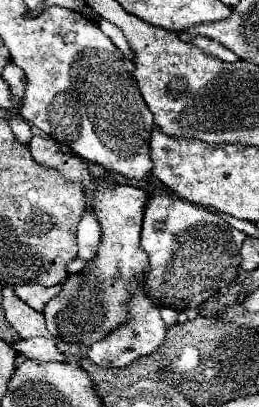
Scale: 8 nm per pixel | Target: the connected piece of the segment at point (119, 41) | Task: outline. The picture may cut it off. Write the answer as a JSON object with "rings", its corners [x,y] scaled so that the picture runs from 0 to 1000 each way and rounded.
{"rings":[[[382,47],[375,61],[382,61],[382,71],[390,71],[413,91],[425,91],[436,111],[444,111],[483,135],[483,140],[514,147],[514,128],[506,125],[498,106],[452,61],[421,57],[413,47]]]}

